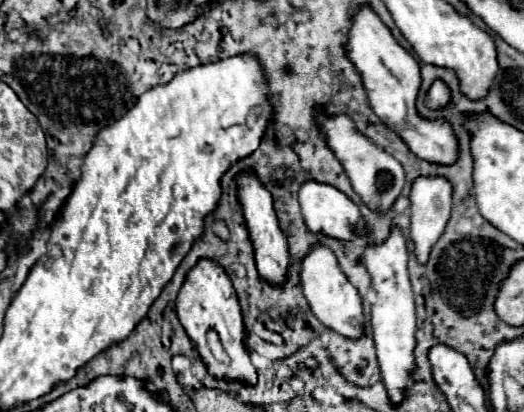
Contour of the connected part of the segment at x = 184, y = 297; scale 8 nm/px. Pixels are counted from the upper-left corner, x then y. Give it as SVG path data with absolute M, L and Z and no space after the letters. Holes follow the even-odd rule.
M201 259L187 275L179 295L177 295L177 317L181 321L181 325L185 327L189 339L193 341L193 347L199 351L209 375L213 375L215 379L225 379L225 381L239 381L245 385L257 385L257 369L251 363L251 353L245 345L247 341L247 331L245 331L245 321L243 321L243 313L241 313L241 305L237 301L235 289L227 277L227 273L209 259ZM213 329L219 335L219 341L223 345L223 349L229 355L229 361L217 361L209 347L207 347L207 331Z

